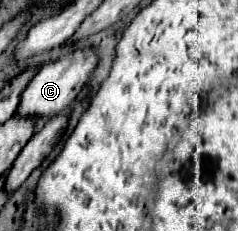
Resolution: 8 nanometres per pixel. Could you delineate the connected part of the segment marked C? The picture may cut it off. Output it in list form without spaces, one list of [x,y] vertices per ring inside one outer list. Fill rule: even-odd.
[[[80,49],[80,51],[76,51],[68,57],[62,57],[50,65],[44,65],[28,81],[28,87],[22,91],[20,107],[16,109],[16,115],[20,115],[22,119],[34,119],[34,121],[40,119],[40,125],[42,125],[42,121],[64,113],[70,107],[70,103],[76,99],[80,89],[86,85],[96,63],[98,63],[98,55],[94,53],[94,49]]]

